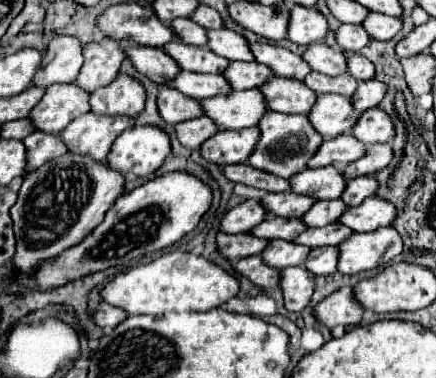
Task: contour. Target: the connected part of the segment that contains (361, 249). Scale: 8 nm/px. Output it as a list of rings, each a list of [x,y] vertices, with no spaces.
[[[379,227],[371,233],[351,233],[337,245],[337,249],[337,271],[343,275],[355,275],[387,265],[403,251],[403,241],[393,227]]]

